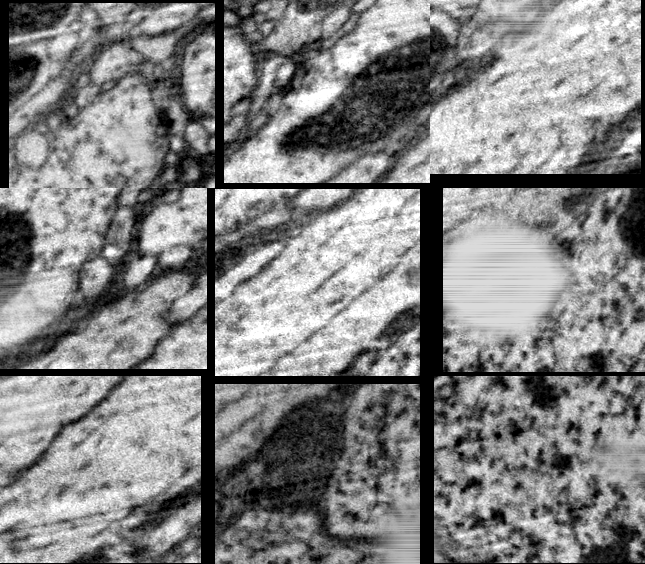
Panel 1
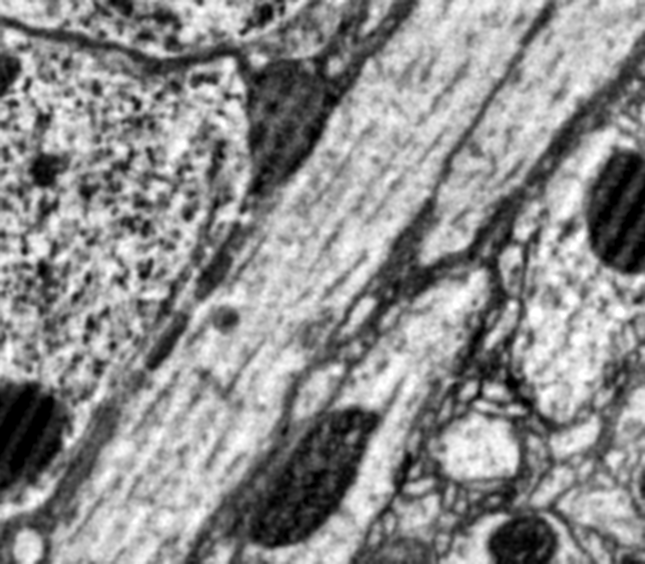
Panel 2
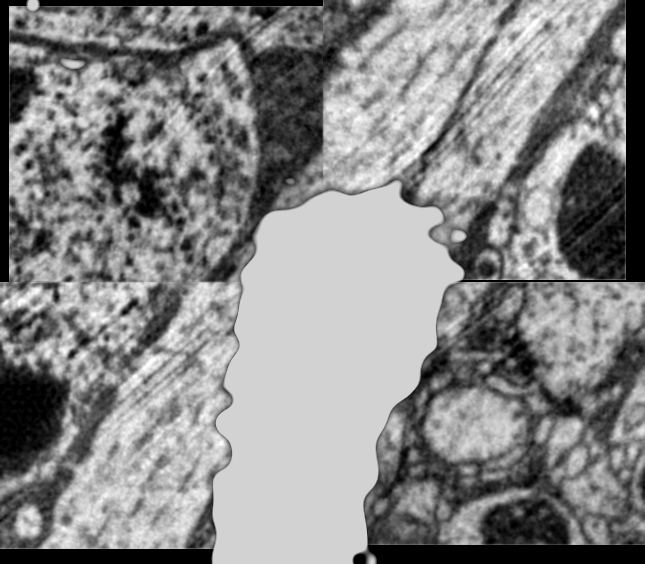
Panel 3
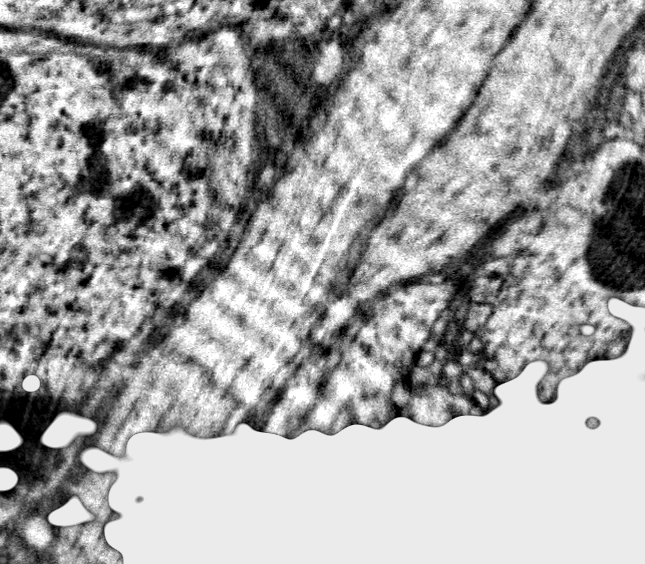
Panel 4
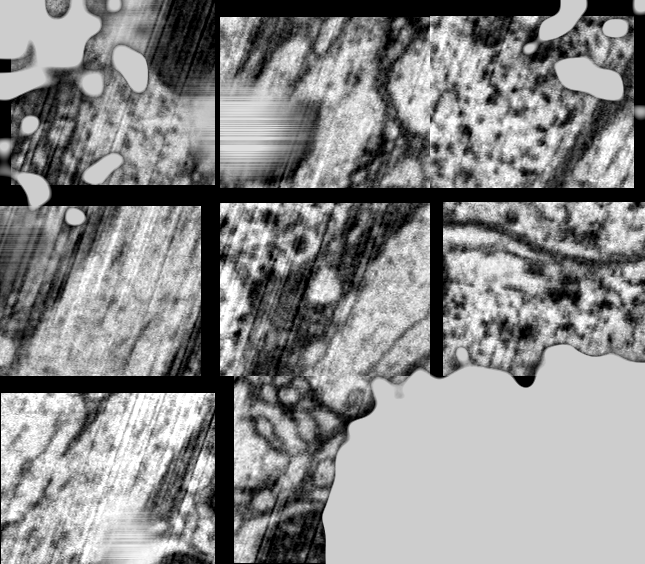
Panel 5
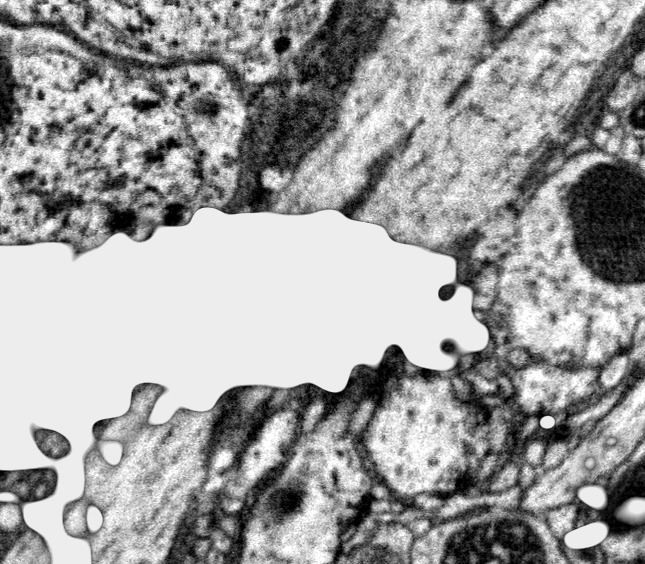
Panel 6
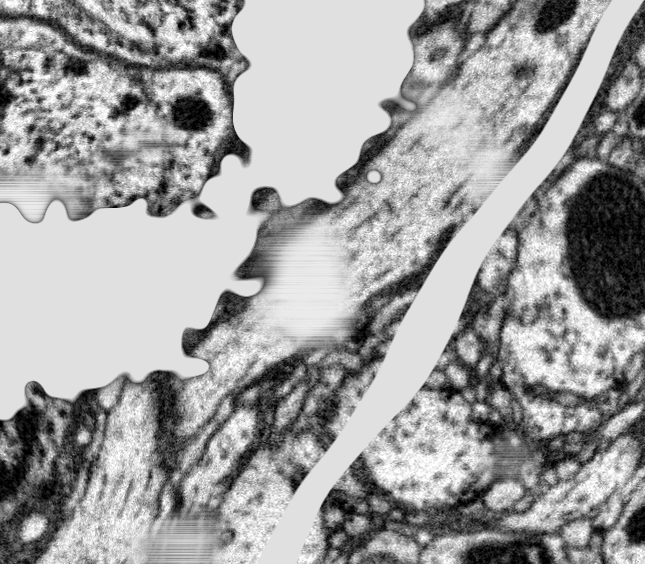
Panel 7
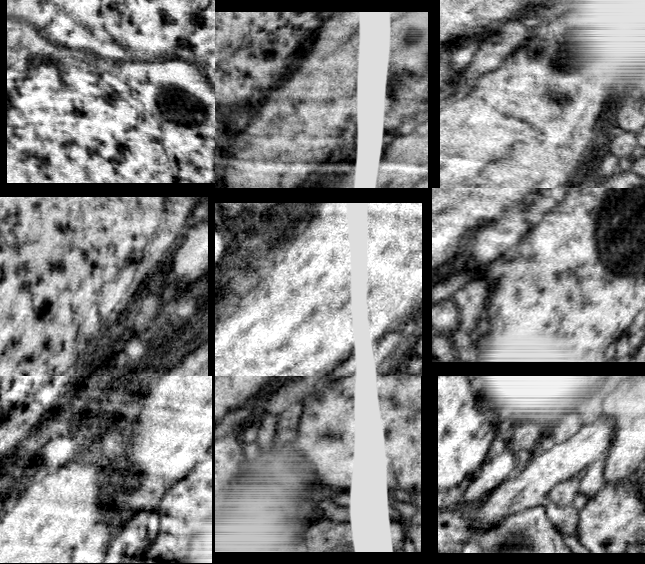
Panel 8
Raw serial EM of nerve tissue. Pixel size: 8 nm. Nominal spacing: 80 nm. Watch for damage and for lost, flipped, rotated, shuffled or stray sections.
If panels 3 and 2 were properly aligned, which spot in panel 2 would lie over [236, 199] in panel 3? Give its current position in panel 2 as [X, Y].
[224, 197]

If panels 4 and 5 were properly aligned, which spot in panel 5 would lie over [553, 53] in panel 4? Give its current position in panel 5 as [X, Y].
[124, 453]

